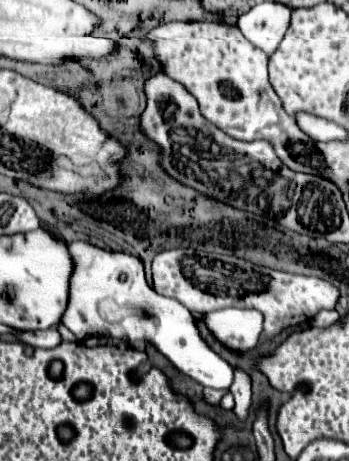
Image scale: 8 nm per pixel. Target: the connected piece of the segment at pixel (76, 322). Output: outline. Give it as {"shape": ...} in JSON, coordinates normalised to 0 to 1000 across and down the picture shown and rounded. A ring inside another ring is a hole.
{"shape":[[[241,521],[206,525],[201,551],[212,564],[212,594],[201,607],[201,655],[178,698],[223,738],[258,729],[321,729],[367,742],[401,738],[441,746],[521,811],[579,837],[653,842],[665,833],[665,794],[596,755],[562,711],[556,685],[527,659],[499,646],[470,646],[424,620],[401,560],[367,547],[298,542]]]}

